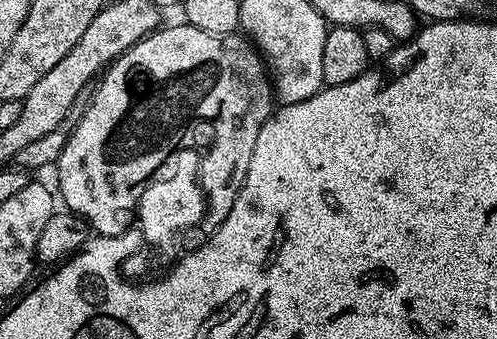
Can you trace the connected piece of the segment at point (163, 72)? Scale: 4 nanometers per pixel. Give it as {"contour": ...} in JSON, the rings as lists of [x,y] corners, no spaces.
{"contour":[[[178,22],[174,28],[162,26],[114,60],[92,92],[85,113],[78,118],[73,132],[71,128],[66,135],[55,165],[60,203],[62,200],[68,211],[83,216],[96,235],[118,236],[128,232],[133,228],[137,192],[145,188],[145,176],[153,168],[149,152],[187,148],[194,157],[205,156],[207,207],[203,224],[209,230],[218,228],[247,178],[251,154],[255,154],[255,138],[259,138],[259,130],[275,111],[271,77],[252,43],[237,34],[203,34],[203,30],[195,30],[195,26],[184,22]]]}

